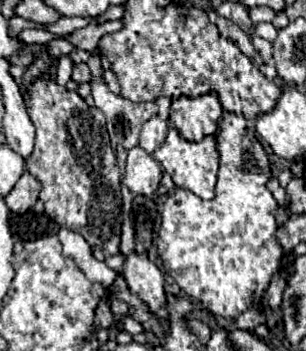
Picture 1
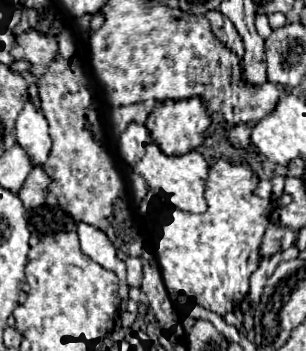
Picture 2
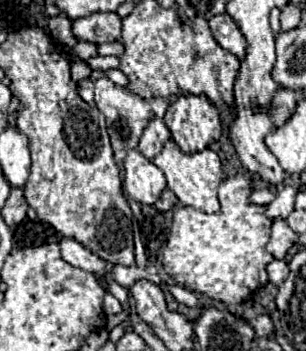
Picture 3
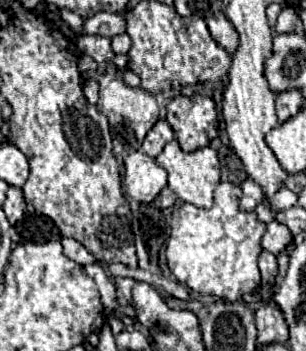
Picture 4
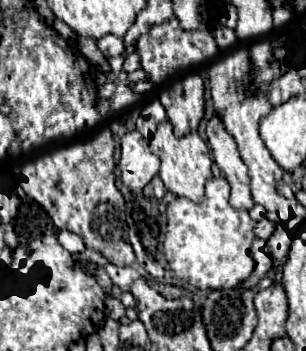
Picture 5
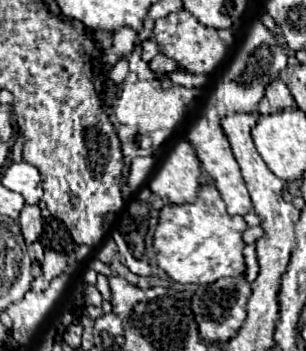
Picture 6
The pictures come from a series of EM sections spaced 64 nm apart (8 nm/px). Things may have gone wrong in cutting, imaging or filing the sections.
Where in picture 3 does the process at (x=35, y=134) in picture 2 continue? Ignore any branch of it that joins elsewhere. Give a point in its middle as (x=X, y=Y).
(x=12, y=153)

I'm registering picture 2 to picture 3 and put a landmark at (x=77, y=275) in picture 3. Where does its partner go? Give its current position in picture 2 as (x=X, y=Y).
(x=96, y=268)

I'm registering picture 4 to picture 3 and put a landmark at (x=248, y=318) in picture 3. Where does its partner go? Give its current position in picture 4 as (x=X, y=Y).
(x=251, y=319)

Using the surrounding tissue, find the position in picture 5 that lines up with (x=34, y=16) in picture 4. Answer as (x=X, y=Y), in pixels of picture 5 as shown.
(x=42, y=29)

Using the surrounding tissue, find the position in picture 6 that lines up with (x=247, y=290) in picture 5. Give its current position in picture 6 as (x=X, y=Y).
(x=234, y=293)

